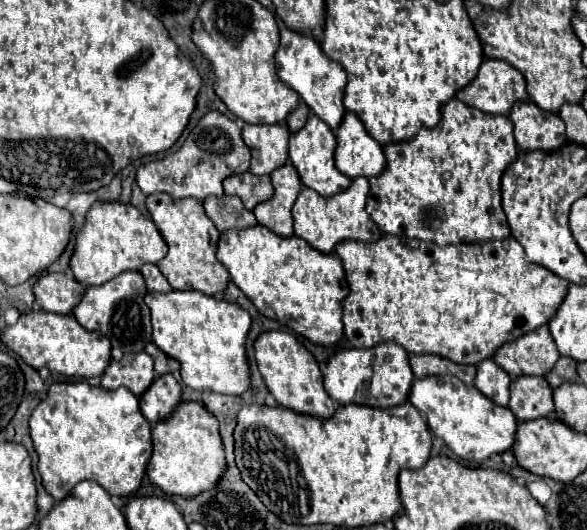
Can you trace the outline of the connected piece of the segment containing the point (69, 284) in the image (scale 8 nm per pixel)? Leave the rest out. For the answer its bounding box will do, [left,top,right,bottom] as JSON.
[35,273,85,315]

